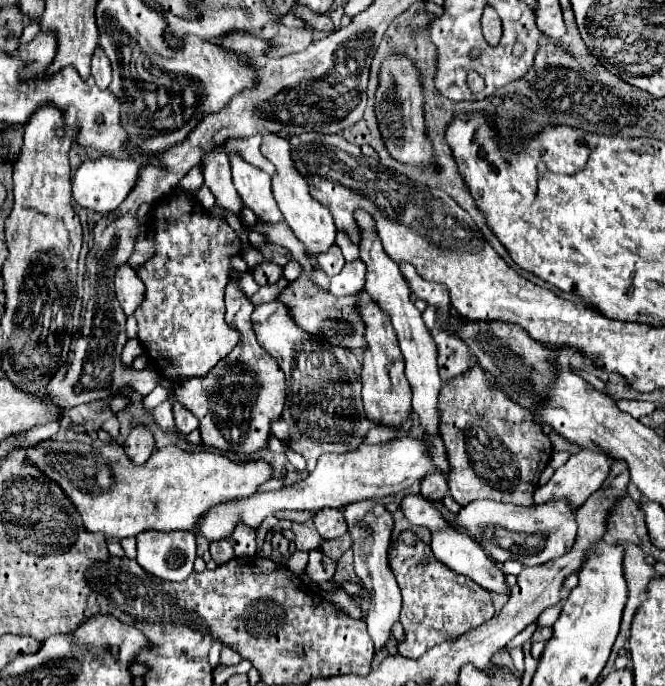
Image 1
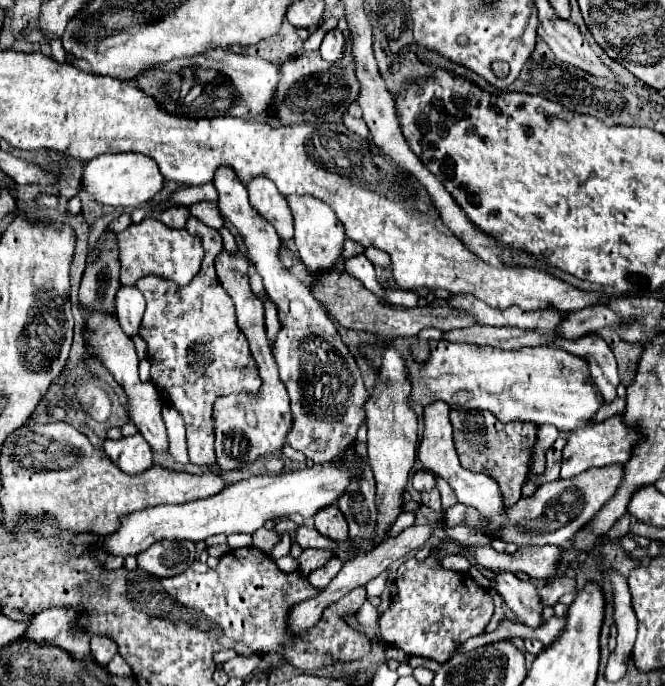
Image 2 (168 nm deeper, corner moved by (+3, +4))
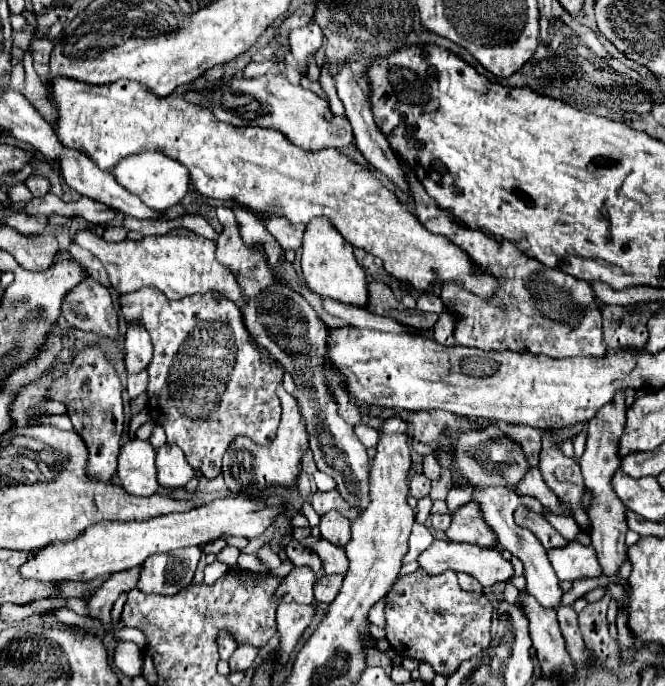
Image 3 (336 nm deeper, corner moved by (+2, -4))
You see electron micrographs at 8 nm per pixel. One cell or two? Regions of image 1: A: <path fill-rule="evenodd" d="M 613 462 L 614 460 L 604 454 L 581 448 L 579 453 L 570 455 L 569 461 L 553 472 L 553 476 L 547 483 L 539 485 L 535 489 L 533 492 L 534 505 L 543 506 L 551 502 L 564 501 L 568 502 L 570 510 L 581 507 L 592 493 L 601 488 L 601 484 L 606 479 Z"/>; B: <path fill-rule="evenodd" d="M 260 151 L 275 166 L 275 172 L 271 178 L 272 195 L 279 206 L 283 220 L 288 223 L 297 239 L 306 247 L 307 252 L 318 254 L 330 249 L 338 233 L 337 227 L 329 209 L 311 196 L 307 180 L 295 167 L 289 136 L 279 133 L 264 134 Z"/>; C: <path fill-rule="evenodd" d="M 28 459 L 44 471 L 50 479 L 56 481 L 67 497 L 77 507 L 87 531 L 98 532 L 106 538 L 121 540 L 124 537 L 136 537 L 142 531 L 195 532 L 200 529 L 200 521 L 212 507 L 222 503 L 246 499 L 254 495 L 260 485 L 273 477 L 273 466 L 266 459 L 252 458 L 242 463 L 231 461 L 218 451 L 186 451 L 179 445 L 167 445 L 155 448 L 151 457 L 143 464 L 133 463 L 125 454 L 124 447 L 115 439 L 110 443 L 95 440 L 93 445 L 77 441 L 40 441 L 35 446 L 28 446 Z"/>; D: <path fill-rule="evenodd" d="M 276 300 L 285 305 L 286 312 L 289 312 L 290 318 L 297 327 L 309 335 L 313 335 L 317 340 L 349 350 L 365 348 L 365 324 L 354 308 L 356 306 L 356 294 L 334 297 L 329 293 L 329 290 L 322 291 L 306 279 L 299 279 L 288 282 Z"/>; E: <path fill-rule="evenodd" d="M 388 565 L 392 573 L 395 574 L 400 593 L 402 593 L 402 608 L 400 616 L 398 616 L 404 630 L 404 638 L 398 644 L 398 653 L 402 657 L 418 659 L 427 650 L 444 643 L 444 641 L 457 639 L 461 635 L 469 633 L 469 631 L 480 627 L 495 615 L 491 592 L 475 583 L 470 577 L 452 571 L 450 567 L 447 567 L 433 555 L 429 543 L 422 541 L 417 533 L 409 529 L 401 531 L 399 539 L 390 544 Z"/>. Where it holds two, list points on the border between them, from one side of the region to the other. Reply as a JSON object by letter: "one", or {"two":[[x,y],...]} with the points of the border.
{"A":"one","B":"one","C":"one","D":"one","E":"one"}

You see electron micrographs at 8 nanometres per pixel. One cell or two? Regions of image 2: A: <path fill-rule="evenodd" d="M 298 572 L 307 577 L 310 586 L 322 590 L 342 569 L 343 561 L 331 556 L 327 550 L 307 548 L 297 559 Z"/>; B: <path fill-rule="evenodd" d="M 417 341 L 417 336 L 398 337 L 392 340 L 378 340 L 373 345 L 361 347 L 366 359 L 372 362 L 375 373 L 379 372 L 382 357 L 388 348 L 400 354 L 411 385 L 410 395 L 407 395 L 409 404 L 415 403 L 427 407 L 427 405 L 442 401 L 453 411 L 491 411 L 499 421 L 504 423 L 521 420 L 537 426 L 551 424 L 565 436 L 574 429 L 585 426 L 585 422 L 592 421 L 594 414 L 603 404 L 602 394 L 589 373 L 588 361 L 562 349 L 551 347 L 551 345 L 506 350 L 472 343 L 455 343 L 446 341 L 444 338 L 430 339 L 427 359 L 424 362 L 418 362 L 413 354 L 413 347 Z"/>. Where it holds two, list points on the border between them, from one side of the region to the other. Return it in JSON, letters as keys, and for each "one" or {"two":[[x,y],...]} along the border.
{"A":{"two":[[331,556],[325,563],[315,568],[307,577]]},"B":"one"}

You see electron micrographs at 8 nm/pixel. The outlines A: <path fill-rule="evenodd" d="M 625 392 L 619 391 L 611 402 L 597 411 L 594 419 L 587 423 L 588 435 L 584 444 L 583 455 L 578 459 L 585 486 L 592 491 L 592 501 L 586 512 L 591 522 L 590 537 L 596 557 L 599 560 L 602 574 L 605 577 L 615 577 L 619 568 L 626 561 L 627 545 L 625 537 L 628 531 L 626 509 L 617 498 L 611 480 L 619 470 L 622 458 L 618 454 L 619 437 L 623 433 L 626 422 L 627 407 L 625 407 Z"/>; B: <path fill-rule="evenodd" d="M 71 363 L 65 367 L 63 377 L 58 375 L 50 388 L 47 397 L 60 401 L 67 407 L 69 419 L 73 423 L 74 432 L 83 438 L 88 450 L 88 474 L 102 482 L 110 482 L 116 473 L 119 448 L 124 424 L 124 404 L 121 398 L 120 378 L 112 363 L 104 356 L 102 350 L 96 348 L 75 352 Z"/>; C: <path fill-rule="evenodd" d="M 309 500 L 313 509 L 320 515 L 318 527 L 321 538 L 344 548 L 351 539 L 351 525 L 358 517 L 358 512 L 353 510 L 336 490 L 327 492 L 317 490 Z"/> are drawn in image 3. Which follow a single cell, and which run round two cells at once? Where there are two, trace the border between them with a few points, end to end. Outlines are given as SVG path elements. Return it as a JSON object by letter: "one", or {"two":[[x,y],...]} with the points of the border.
{"A":"one","B":"one","C":{"two":[[320,515],[327,511],[337,510],[351,522]]}}

